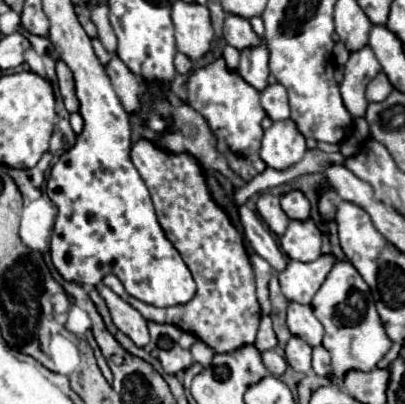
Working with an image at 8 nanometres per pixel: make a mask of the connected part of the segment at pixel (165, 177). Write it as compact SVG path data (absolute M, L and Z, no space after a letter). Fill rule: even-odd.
M140 138L132 146L130 158L150 190L164 234L188 264L198 292L188 304L156 308L146 306L144 302L138 302L136 298L126 294L122 282L114 274L104 276L102 284L114 290L122 300L132 304L146 320L174 324L180 330L200 338L204 344L214 348L216 354L232 352L238 346L254 344L260 322L254 270L246 254L242 234L232 224L230 214L214 200L200 162L188 152L166 152L146 138Z

